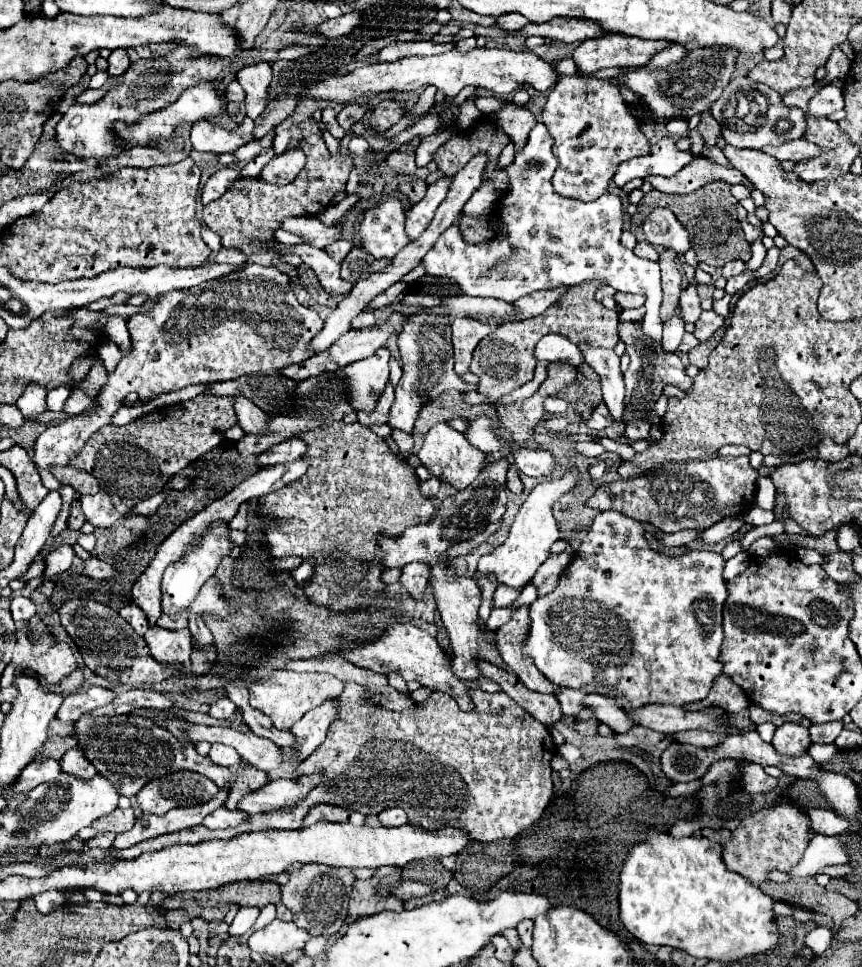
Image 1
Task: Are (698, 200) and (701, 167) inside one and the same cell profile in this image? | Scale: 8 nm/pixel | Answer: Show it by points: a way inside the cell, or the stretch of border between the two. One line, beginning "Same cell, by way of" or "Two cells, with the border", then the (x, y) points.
Two cells, with the border (653, 190), (668, 194), (689, 194), (701, 187), (705, 187), (705, 185), (709, 185), (709, 183), (717, 181), (724, 181), (732, 185)

